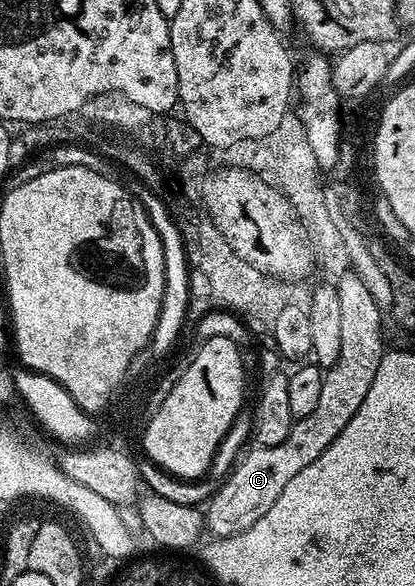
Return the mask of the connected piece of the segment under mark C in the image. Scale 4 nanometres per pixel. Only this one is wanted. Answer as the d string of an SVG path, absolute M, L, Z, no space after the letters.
M346 270L337 276L336 286L340 293L340 357L337 365L325 372L320 402L308 417L293 420L291 432L280 445L251 446L235 462L230 474L204 507L204 527L211 536L239 535L256 525L256 521L272 509L276 497L284 493L284 485L288 485L304 465L312 465L312 461L316 461L324 449L340 437L344 425L356 417L356 409L360 409L364 397L368 397L368 389L372 389L372 380L376 377L376 369L380 369L384 354L384 311L374 303L367 285L354 271Z

